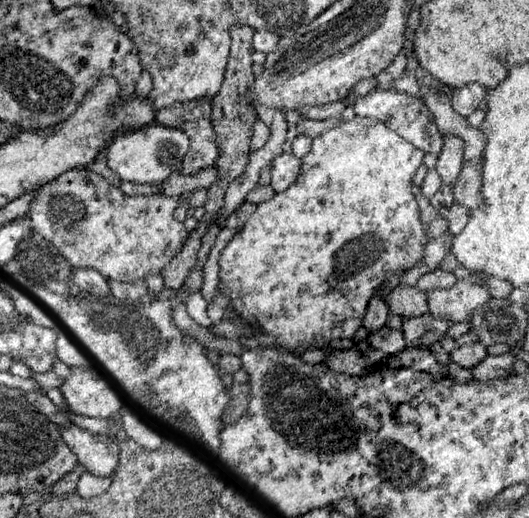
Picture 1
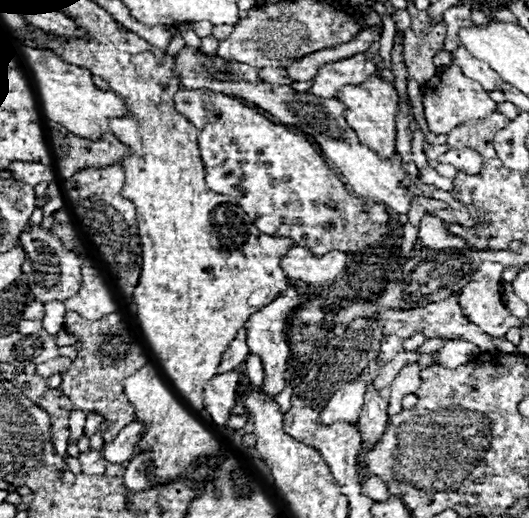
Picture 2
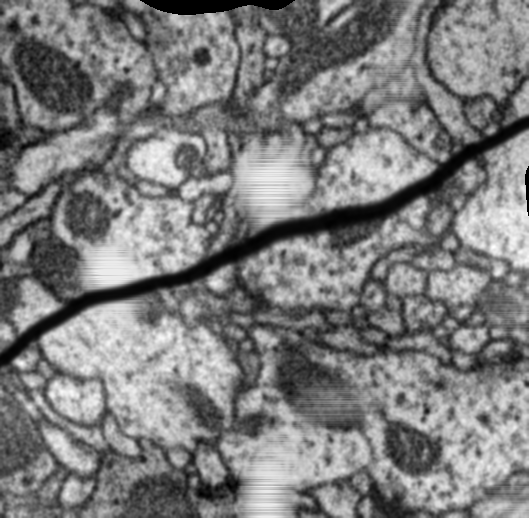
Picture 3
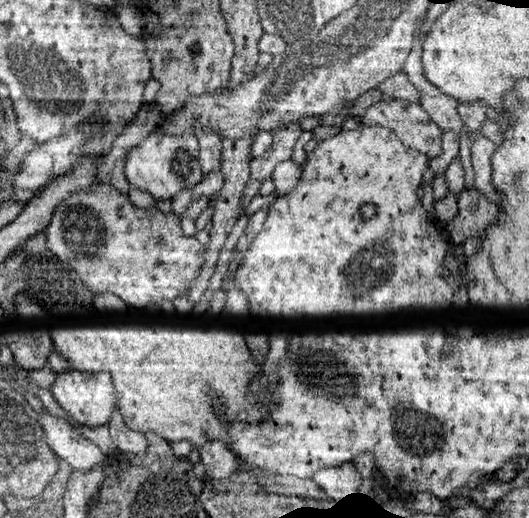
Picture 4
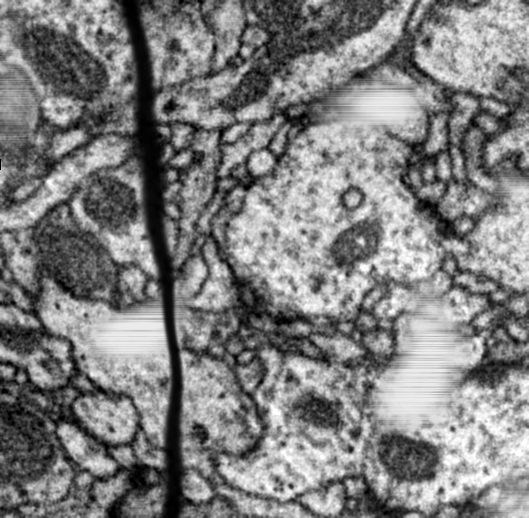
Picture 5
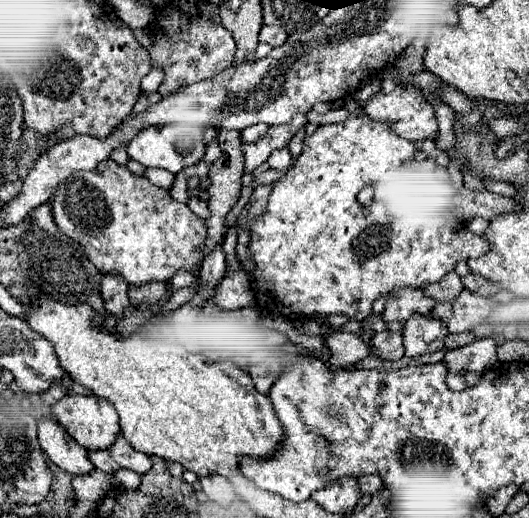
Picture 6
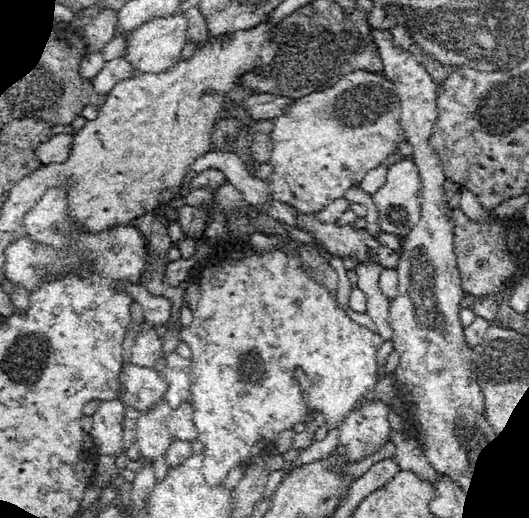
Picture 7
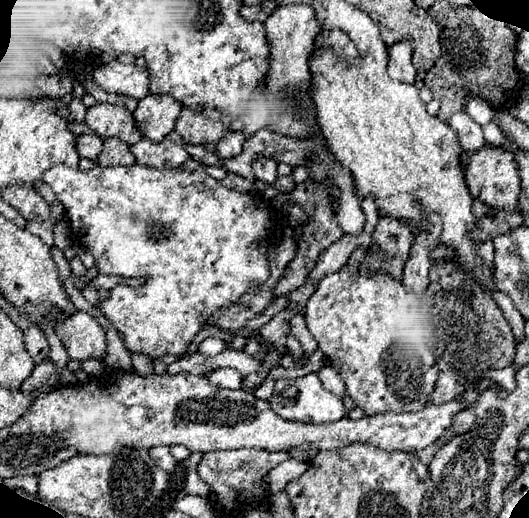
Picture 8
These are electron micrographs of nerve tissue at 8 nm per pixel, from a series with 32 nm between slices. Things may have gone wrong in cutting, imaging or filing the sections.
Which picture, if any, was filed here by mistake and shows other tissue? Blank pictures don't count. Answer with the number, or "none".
2

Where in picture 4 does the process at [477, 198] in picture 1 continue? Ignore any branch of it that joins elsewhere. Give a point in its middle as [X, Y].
[476, 212]

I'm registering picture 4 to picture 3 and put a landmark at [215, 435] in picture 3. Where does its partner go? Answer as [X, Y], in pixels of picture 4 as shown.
[221, 423]

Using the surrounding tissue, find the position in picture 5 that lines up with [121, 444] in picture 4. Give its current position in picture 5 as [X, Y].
[145, 459]

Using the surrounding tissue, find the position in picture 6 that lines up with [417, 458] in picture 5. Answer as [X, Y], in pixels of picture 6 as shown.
[430, 457]

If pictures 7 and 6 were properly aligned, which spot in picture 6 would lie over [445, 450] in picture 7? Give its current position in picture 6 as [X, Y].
[396, 31]

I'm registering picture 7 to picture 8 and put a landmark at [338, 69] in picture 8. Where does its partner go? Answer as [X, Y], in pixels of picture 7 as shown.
[67, 212]

